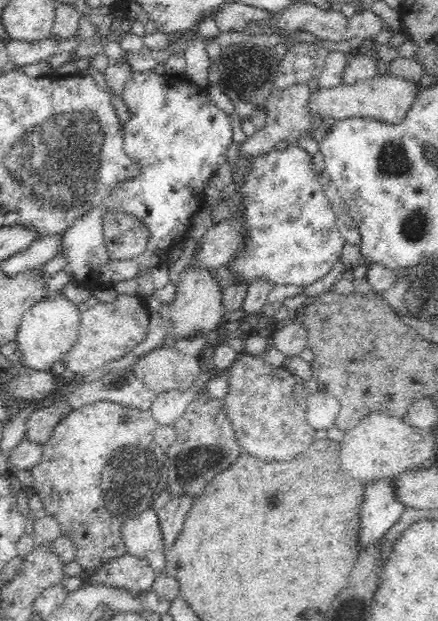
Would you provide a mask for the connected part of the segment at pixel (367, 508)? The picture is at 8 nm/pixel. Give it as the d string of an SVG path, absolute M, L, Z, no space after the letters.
M393 478L372 480L366 484L362 514L360 514L360 546L358 550L366 550L368 546L378 544L381 538L402 518L404 506L393 491Z

